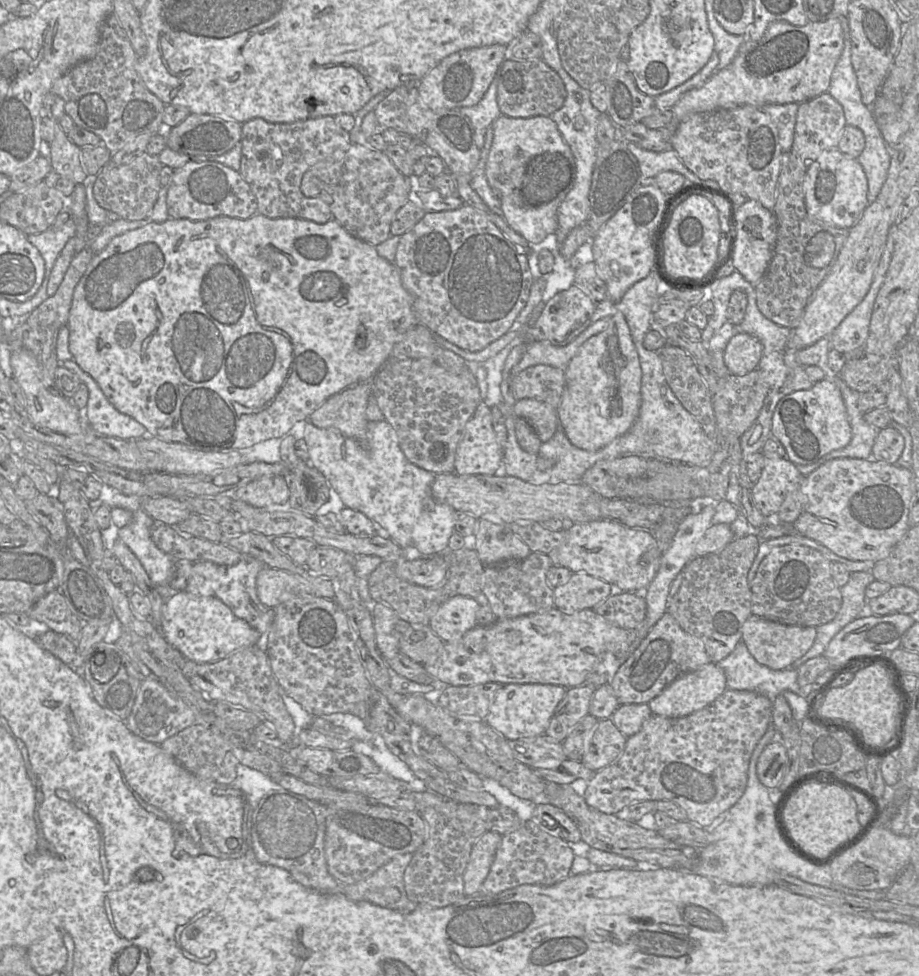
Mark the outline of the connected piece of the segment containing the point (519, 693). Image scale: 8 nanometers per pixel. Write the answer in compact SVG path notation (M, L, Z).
M510 683L496 693L485 721L507 740L517 740L543 735L559 702L565 697L567 688L561 685L540 683Z

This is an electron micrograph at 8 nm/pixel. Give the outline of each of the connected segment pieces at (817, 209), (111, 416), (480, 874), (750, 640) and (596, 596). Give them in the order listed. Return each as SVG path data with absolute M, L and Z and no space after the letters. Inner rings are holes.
M838 148L826 150L812 162L804 177L806 211L811 219L838 228L850 229L869 205L868 182L857 159L844 155Z
M72 359L65 368L75 373L88 388L87 416L97 434L118 439L139 439L149 433L129 415L119 412L106 398L97 382Z
M487 831L474 843L463 874L465 896L478 892L490 871L501 839L499 833Z
M750 615L742 627L741 641L761 665L772 670L784 670L803 657L816 639L816 627L792 626Z
M586 572L572 573L569 581L553 588L554 606L566 614L593 609L614 592L614 587Z

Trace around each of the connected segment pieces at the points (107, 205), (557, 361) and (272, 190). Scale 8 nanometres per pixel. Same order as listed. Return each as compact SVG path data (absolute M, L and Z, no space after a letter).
M142 153L130 163L107 163L97 174L93 193L97 203L107 211L128 221L144 220L152 212L160 191L160 171L164 165L158 156Z
M605 317L591 323L590 326L566 346L557 346L549 342L541 341L529 342L520 362L514 369L515 376L526 368L538 364L565 369L578 351L578 348L584 342L608 328L610 318L611 317Z
M334 116L310 118L292 123L271 123L253 118L242 123L242 156L239 173L257 198L257 214L269 218L303 218L325 224L333 218L330 206L320 197L306 197L300 189L303 174L322 161L342 159L351 146L352 133L347 132L334 120Z

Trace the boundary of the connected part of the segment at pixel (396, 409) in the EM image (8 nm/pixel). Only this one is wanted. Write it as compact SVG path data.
M391 356L371 380L372 396L396 431L407 459L435 475L455 472L458 444L466 423L481 402L474 374L469 370L454 375L434 359Z

